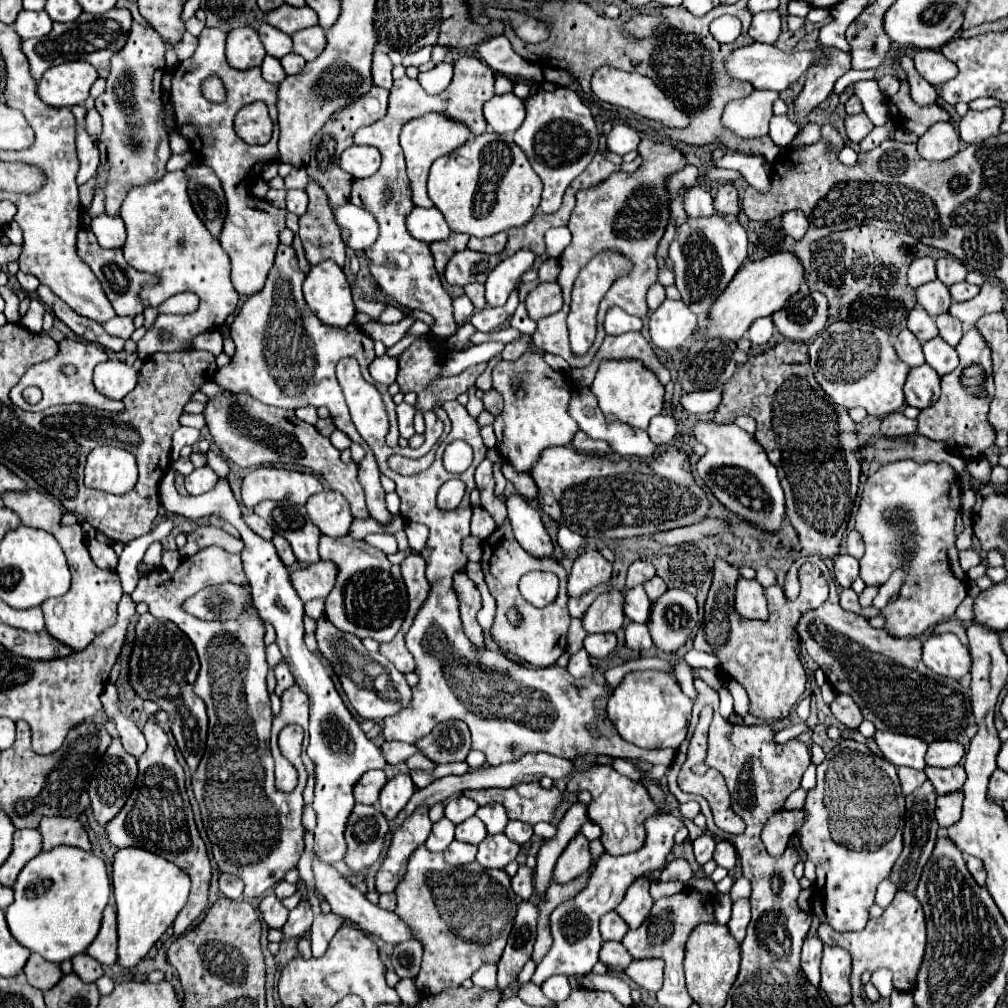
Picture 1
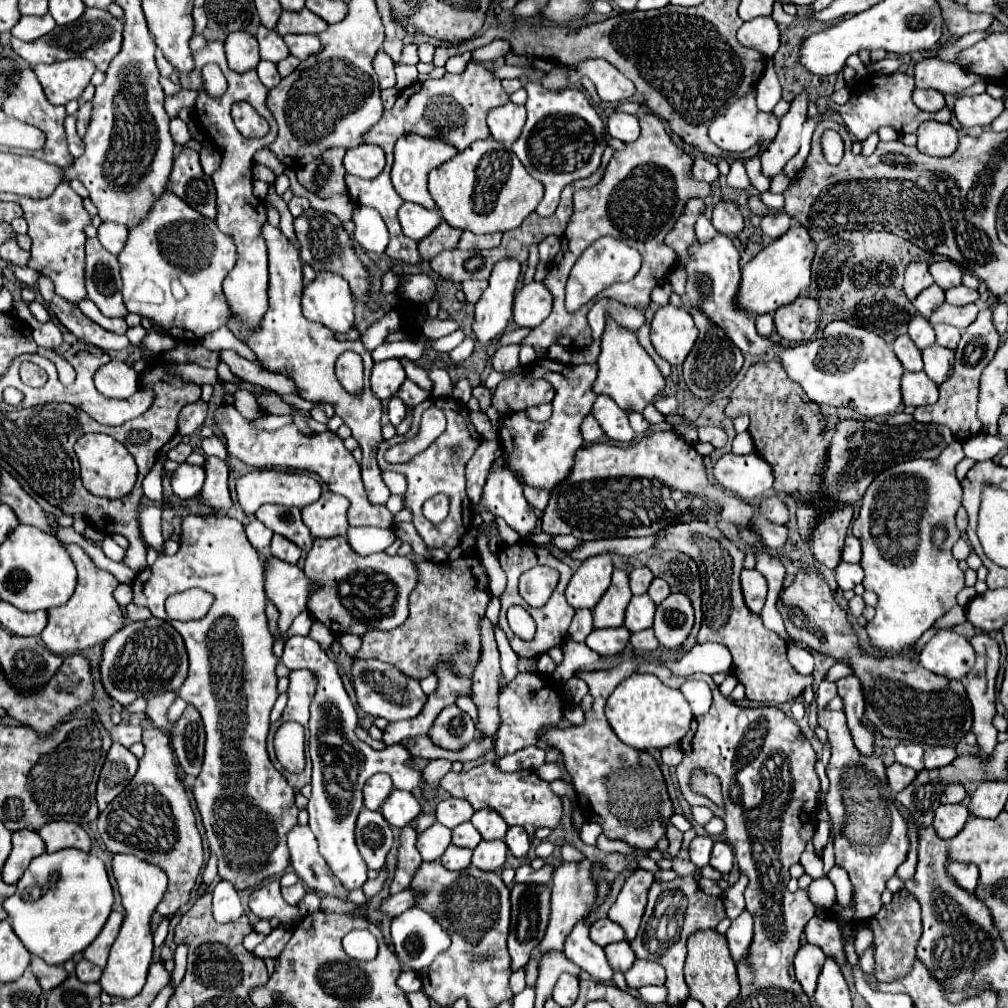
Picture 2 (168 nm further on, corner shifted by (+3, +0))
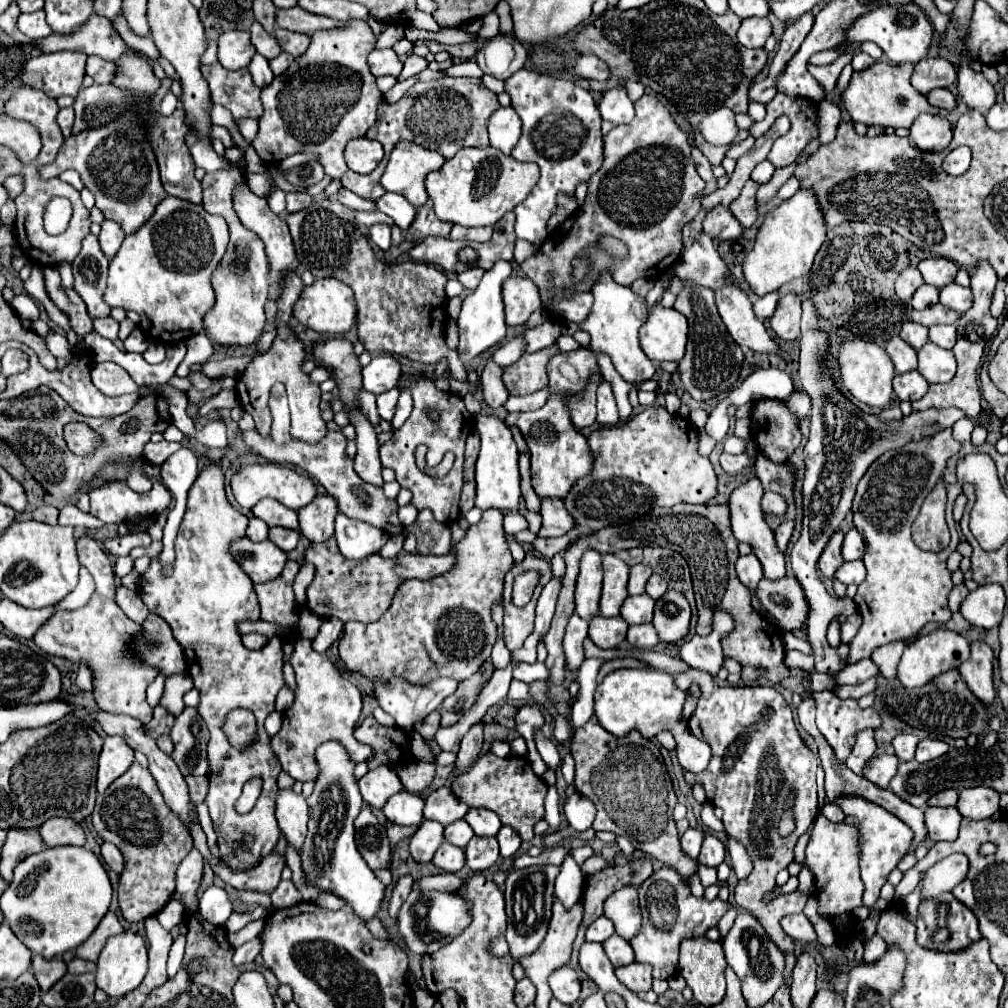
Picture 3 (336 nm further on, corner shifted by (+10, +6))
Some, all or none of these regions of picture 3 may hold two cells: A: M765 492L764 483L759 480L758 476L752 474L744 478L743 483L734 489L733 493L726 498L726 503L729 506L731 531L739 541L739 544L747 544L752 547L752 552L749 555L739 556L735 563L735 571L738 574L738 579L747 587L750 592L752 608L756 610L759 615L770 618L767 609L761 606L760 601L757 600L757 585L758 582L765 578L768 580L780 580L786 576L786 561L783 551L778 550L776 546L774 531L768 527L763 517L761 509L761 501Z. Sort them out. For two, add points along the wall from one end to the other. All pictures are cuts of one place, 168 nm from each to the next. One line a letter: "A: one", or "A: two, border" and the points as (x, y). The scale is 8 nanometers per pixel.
A: two, border (753, 553), (761, 565), (763, 577)

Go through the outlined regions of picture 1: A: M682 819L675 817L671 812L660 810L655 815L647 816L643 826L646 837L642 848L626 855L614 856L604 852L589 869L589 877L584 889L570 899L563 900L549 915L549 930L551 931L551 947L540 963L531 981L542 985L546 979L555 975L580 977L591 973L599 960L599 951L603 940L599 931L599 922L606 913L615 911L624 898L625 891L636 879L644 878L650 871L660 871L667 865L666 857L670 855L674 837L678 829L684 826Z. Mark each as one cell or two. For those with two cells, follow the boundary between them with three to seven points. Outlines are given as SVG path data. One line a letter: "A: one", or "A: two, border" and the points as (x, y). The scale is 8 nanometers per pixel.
A: one

